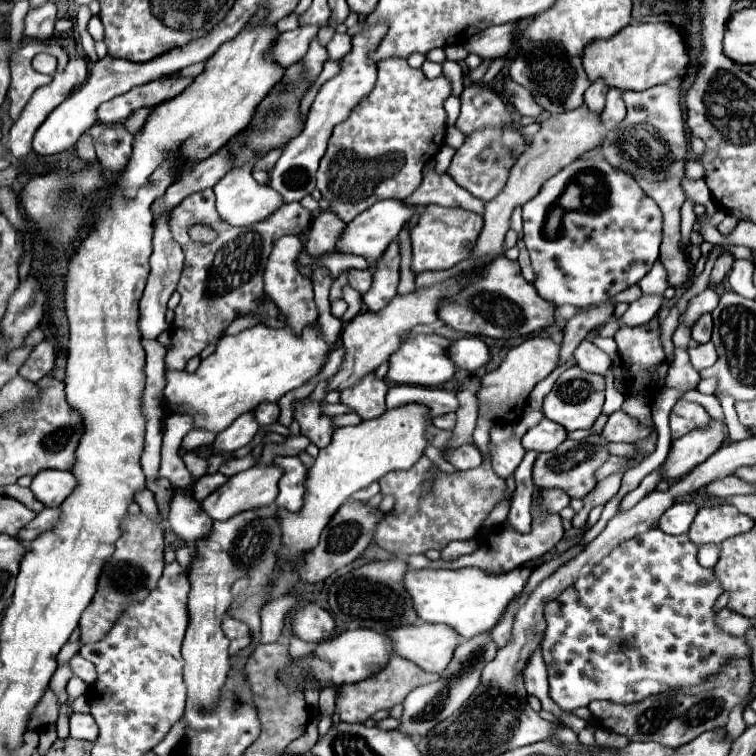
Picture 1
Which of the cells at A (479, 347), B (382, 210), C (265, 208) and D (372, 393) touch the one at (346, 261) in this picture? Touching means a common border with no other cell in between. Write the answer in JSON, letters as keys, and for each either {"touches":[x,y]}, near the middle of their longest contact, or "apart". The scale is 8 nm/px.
{"A":"apart","B":{"touches":[357,254]},"C":"apart","D":"apart"}

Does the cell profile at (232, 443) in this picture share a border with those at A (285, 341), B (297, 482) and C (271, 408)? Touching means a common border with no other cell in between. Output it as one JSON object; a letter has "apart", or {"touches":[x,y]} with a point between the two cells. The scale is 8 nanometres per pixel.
{"A":{"touches":[234,420]},"B":"apart","C":{"touches":[256,420]}}

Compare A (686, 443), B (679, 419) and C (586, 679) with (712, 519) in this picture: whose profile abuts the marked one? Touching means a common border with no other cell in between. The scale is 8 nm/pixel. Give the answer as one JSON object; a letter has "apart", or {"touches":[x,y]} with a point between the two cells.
{"A":"apart","B":"apart","C":{"touches":[690,540]}}

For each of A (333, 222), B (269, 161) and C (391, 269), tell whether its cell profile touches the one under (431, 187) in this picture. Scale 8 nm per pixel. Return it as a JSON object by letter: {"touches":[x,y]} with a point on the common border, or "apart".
{"A":"apart","B":"apart","C":"apart"}

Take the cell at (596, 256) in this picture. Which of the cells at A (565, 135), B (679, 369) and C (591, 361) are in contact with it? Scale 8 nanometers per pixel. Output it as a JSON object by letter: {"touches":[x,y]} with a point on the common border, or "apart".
{"A":{"touches":[547,179]},"B":"apart","C":"apart"}

